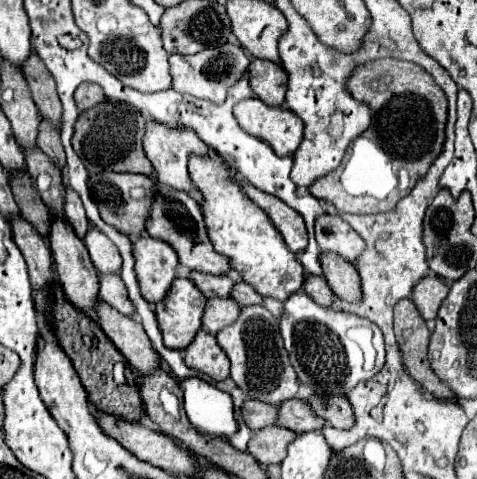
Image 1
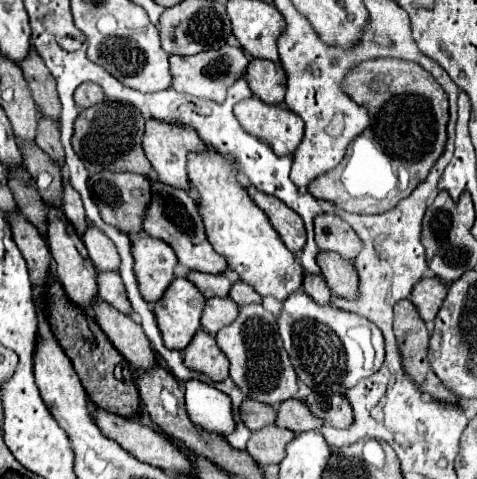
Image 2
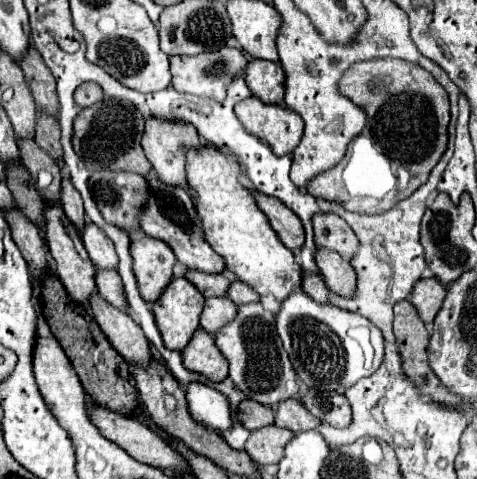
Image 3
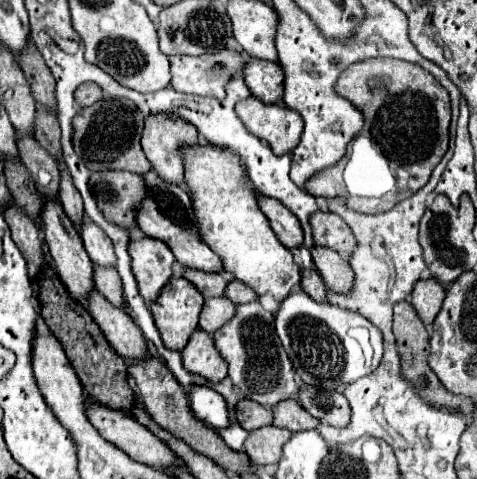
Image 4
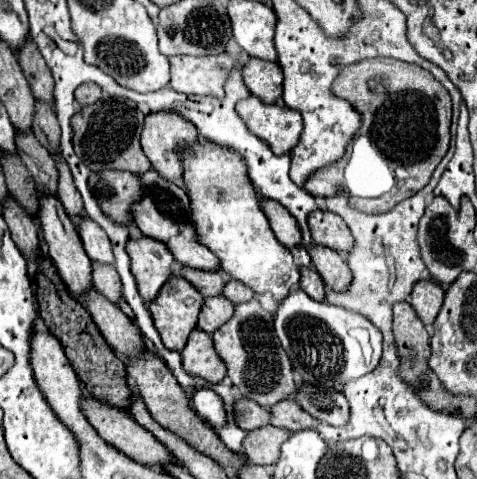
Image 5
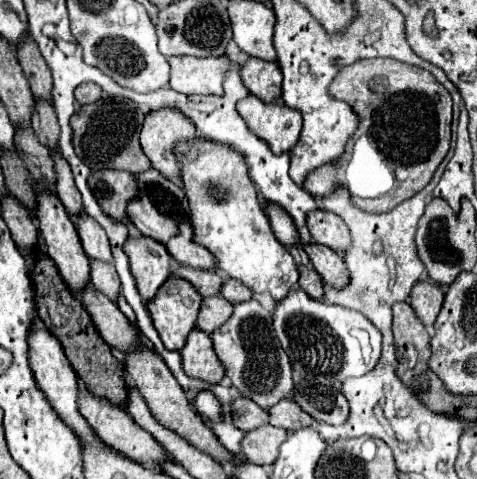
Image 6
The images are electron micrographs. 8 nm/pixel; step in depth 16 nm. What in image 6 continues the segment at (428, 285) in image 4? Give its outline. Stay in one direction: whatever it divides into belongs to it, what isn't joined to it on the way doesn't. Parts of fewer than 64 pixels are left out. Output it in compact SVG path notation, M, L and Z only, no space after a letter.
M420 280L410 292L410 306L426 326L434 324L442 308L442 300L444 300L444 290L430 280Z

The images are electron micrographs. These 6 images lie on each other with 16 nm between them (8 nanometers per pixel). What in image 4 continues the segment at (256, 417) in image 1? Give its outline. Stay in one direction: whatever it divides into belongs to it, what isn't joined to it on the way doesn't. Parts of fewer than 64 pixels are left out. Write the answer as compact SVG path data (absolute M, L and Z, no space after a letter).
M240 400L238 406L236 406L236 418L238 422L246 428L246 430L256 430L256 428L262 428L262 426L268 426L272 424L272 410L270 408L264 408L260 404L256 404L254 400Z

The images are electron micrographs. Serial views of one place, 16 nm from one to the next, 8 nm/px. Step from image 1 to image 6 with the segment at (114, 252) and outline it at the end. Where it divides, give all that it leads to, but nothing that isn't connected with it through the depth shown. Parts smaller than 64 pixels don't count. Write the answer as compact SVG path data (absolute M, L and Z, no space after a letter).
M80 214L80 220L76 222L82 246L92 260L100 262L112 262L112 246L108 244L106 232L100 228L98 222L94 222L90 216Z

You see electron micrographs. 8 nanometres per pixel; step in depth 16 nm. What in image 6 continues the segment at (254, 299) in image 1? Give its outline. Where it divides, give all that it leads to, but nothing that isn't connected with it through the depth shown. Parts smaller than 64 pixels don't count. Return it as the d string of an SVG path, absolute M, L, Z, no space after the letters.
M228 280L222 286L222 296L226 296L226 300L230 300L232 304L238 304L242 300L252 298L252 290L246 288L240 280Z

